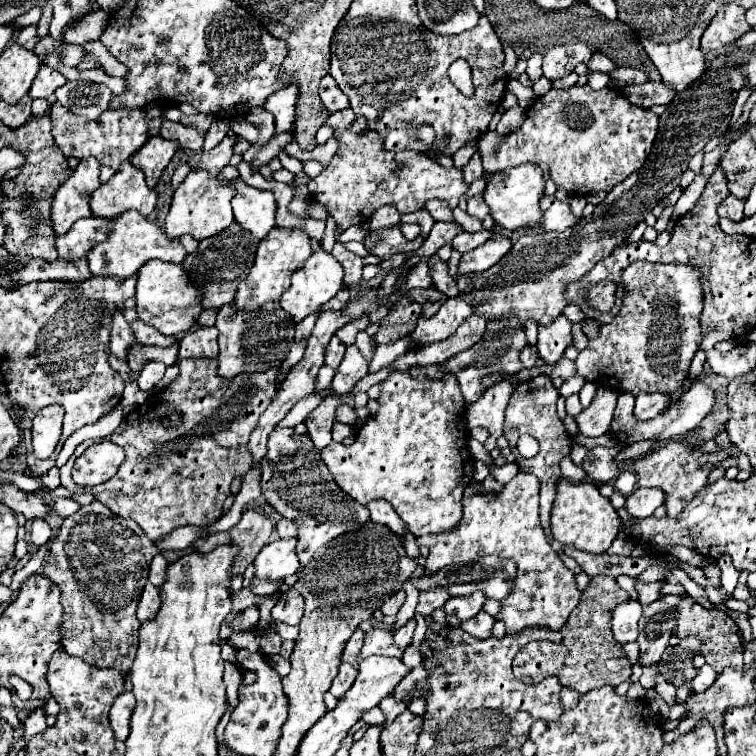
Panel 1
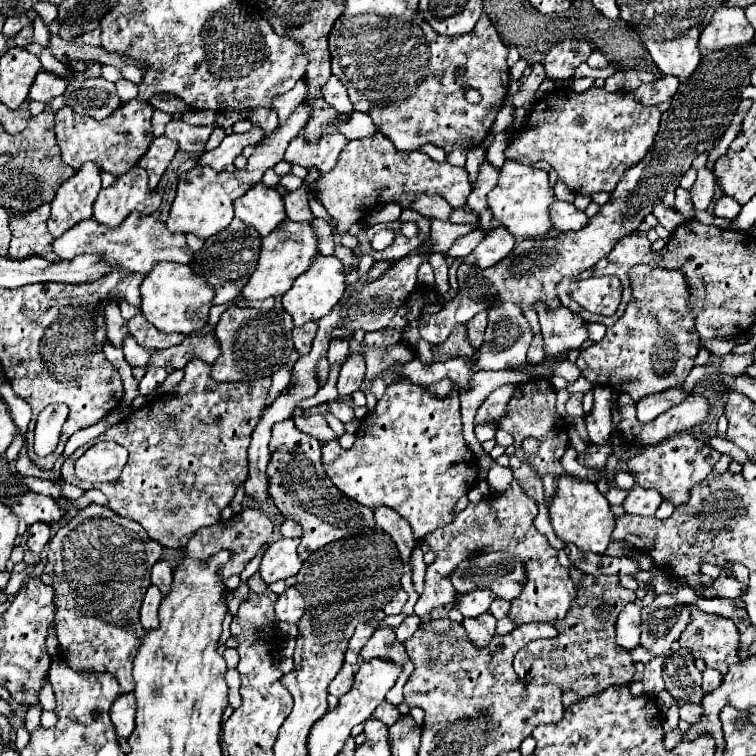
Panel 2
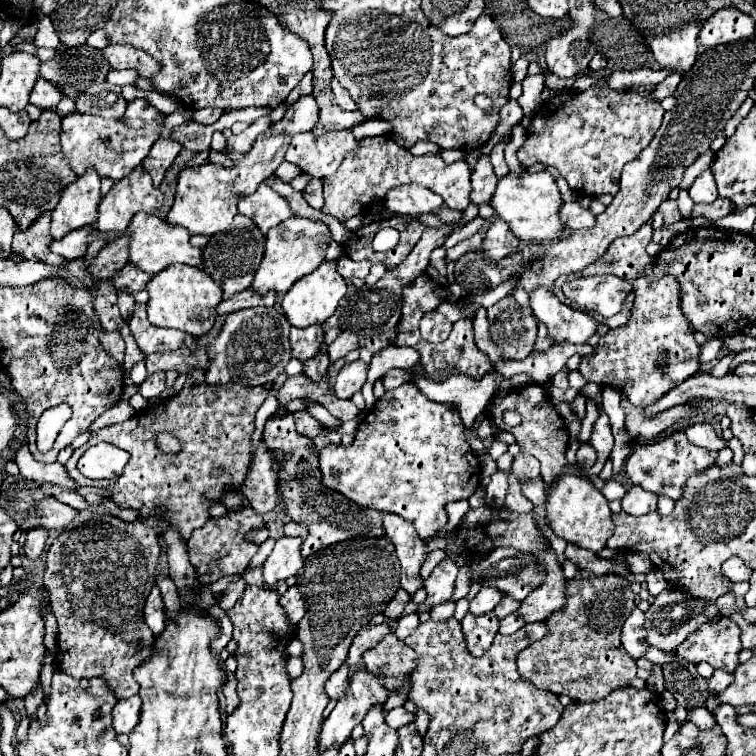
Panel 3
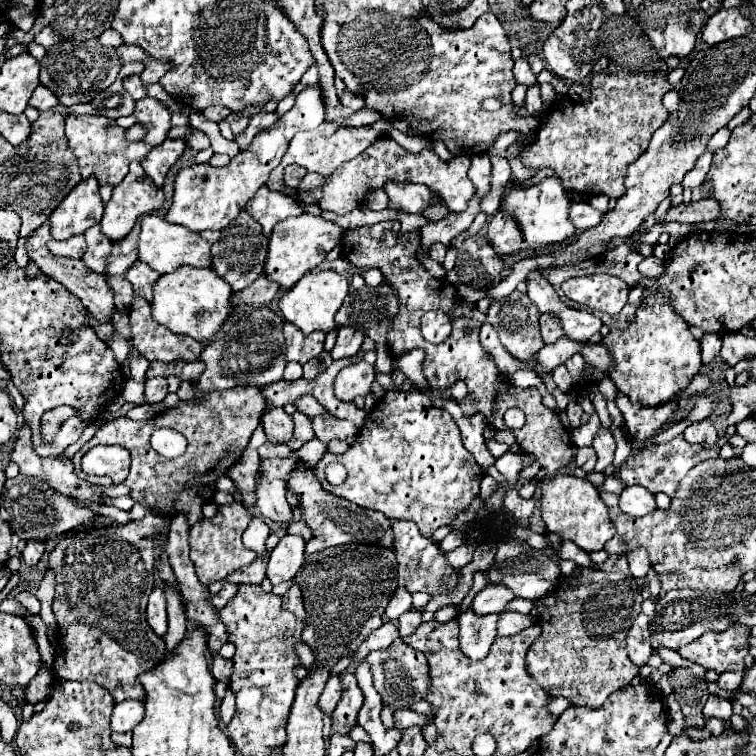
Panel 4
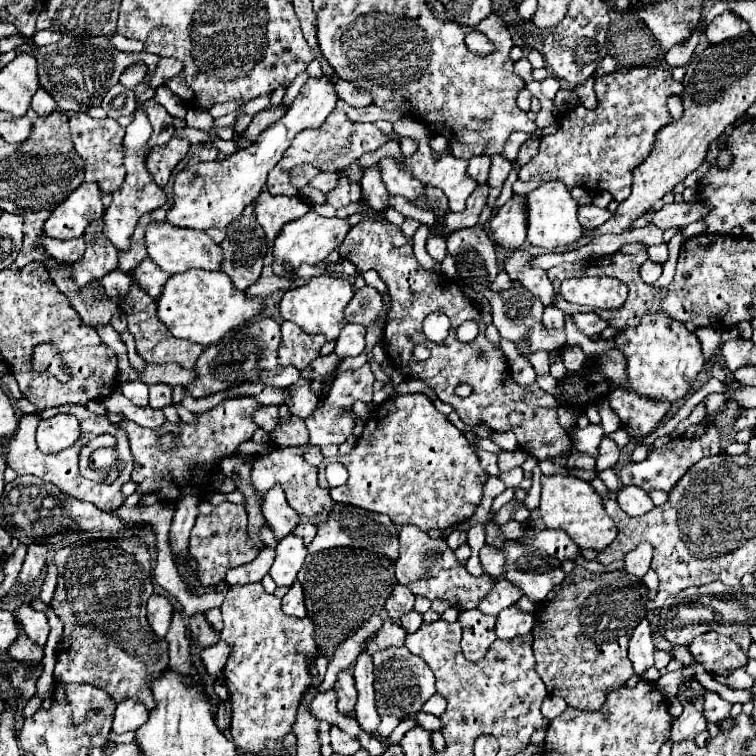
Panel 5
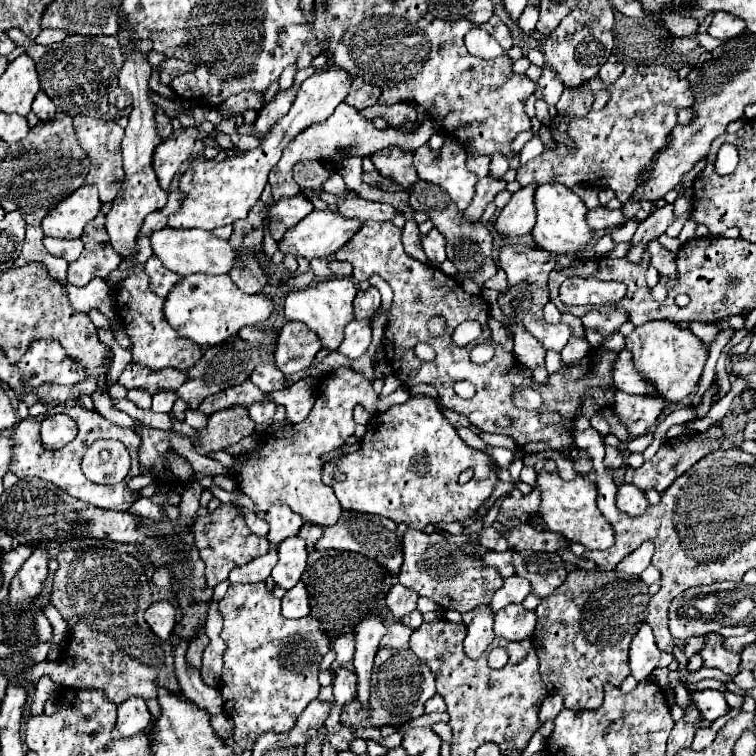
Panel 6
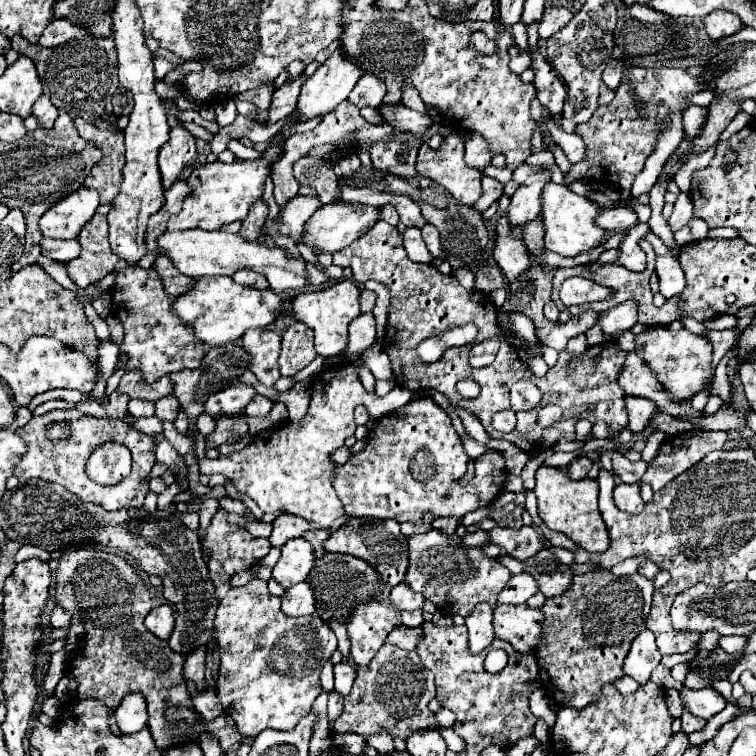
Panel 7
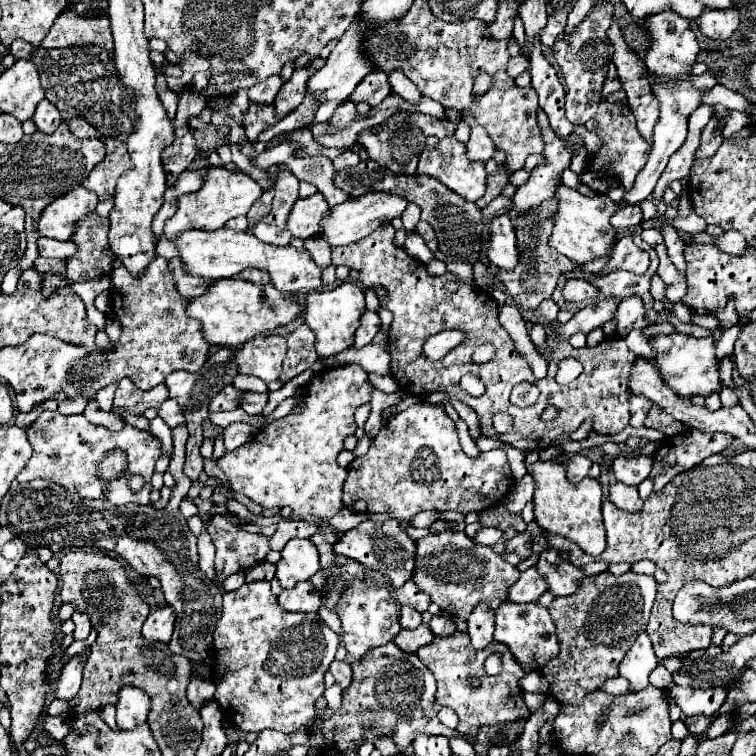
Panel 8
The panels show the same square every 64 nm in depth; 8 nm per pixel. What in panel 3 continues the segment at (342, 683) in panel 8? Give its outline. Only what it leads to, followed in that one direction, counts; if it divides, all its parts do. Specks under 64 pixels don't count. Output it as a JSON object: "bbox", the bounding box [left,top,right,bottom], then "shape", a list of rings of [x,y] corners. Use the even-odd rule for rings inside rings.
{"bbox":[318,668,388,754],"shape":[[[368,668],[354,670],[350,676],[350,686],[348,686],[344,698],[340,698],[336,708],[330,712],[330,716],[322,720],[322,726],[318,732],[318,754],[324,754],[330,748],[342,746],[350,738],[352,728],[364,720],[368,710],[374,704],[384,704],[386,698],[388,698],[388,690],[386,690],[386,676],[384,674],[374,674]]]}

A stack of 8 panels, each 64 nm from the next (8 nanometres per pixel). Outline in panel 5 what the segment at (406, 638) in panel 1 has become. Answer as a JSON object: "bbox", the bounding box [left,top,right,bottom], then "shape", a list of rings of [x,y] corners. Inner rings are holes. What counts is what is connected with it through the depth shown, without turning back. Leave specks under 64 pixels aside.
{"bbox":[400,610,422,634],"shape":[[[412,610],[412,612],[408,612],[408,614],[404,614],[404,616],[400,618],[400,626],[404,626],[404,630],[406,630],[408,634],[416,632],[416,630],[420,628],[420,624],[422,624],[422,614],[416,612],[416,610]]]}

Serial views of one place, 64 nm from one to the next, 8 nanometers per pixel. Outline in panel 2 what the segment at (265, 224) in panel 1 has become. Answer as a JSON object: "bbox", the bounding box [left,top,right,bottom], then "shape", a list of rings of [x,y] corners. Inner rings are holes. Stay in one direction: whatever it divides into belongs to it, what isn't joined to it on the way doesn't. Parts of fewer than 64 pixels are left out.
{"bbox":[234,184,286,238],"shape":[[[264,184],[252,186],[244,196],[234,202],[236,218],[246,226],[252,226],[262,238],[268,236],[282,220],[286,220],[286,210],[280,194]]]}

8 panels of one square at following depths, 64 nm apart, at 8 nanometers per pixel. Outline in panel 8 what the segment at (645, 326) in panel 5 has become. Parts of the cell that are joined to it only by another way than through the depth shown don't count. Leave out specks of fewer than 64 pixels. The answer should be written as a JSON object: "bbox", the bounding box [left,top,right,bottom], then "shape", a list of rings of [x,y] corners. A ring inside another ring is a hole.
{"bbox":[650,332,718,396],"shape":[[[680,332],[674,334],[658,334],[650,340],[650,346],[656,352],[654,364],[660,370],[664,384],[668,384],[678,396],[710,396],[718,392],[718,362],[714,354],[714,340],[712,338],[694,338]]]}

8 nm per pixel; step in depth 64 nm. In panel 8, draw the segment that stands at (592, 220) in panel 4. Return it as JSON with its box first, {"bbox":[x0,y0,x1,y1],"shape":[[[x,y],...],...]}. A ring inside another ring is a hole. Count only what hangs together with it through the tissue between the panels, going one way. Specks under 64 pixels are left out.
{"bbox":[610,206,642,232],"shape":[[[626,206],[626,208],[620,208],[612,218],[610,218],[610,224],[624,232],[624,230],[630,230],[634,226],[638,226],[642,222],[642,212],[638,206]]]}

